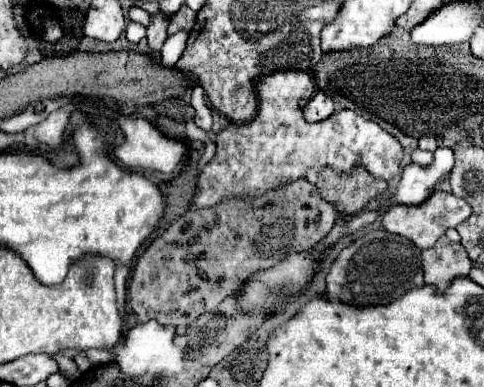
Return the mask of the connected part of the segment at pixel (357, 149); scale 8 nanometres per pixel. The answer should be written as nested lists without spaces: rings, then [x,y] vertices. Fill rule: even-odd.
[[[278,71],[272,75],[264,75],[254,85],[258,95],[258,113],[252,121],[246,123],[228,123],[216,135],[216,155],[210,163],[206,163],[200,179],[198,191],[194,197],[192,207],[212,207],[220,199],[242,197],[242,195],[256,195],[258,191],[268,191],[284,181],[304,177],[304,171],[310,167],[318,171],[322,165],[330,165],[336,171],[350,171],[356,163],[362,163],[374,177],[392,179],[400,171],[402,163],[402,145],[396,137],[384,131],[378,123],[364,119],[362,115],[354,113],[352,109],[342,109],[340,113],[332,113],[326,121],[308,123],[302,117],[302,99],[309,99],[314,95],[316,85],[308,73],[304,71]]]

